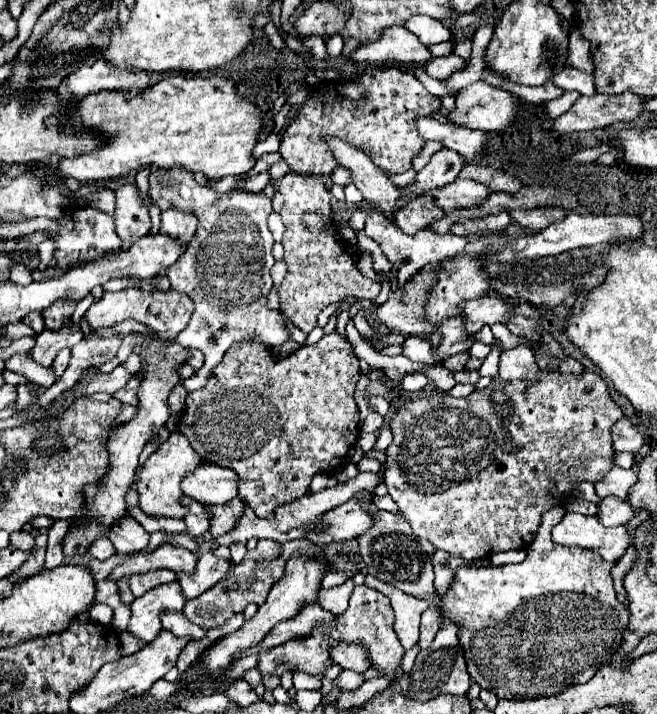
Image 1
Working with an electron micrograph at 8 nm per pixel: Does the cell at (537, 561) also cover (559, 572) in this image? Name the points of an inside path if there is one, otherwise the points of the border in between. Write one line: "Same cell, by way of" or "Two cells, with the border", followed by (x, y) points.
Same cell, by way of (545, 569)

